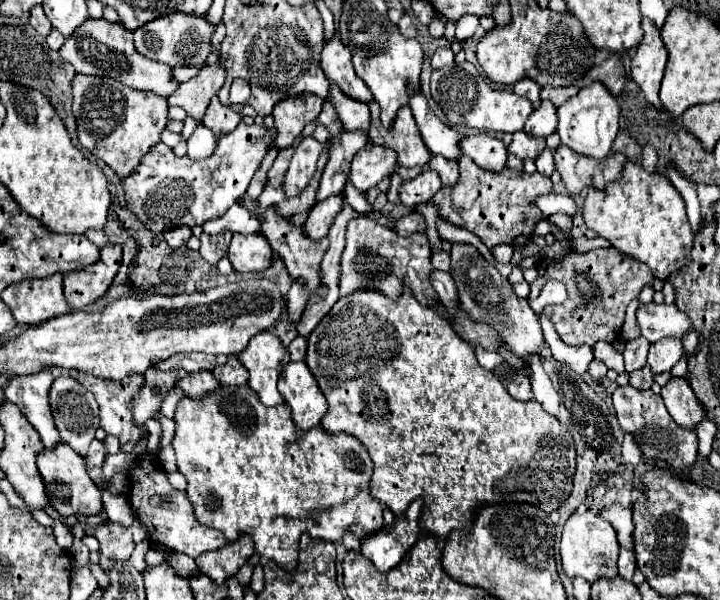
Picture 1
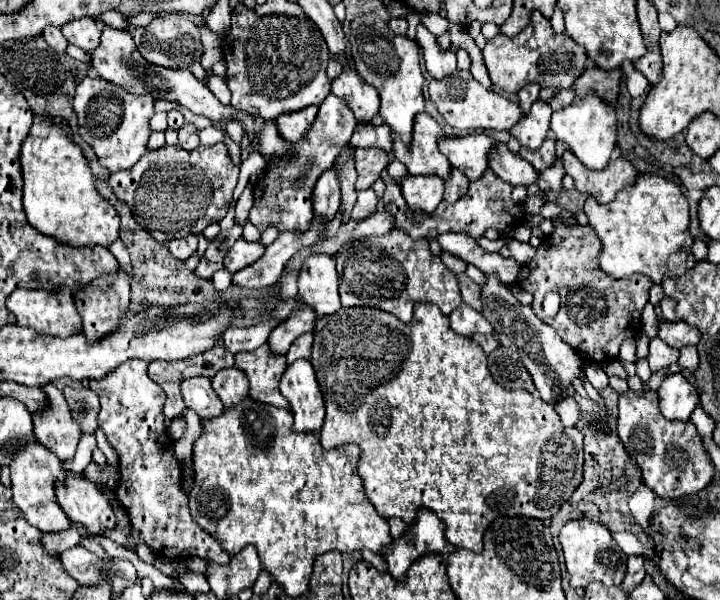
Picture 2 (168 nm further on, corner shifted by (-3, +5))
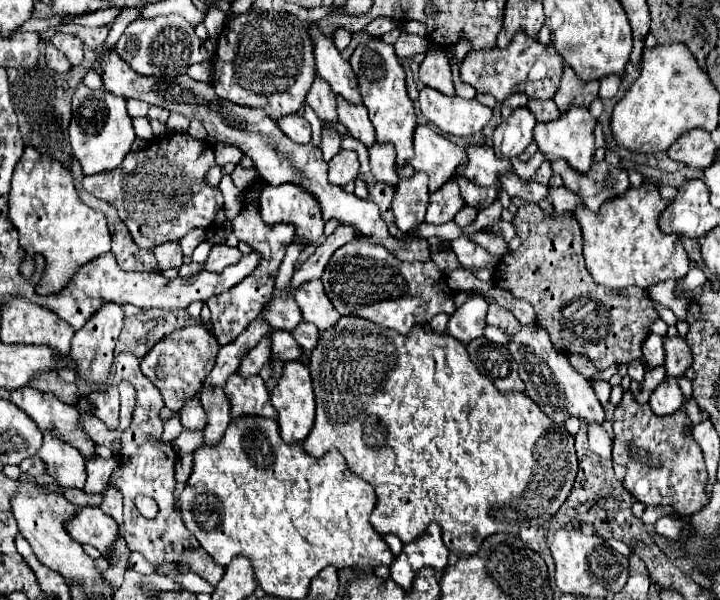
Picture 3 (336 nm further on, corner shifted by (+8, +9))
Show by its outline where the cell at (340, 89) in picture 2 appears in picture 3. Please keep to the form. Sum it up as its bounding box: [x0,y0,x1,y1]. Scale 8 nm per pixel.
[337,97,375,147]

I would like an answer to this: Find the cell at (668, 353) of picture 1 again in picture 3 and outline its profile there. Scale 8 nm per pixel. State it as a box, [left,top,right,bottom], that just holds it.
[643,333,665,367]

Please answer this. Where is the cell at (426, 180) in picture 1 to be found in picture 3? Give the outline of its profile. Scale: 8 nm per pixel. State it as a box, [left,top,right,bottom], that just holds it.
[393,173,429,233]

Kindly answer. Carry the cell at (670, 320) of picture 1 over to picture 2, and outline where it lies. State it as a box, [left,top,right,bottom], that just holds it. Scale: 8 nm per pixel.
[658,317,700,349]

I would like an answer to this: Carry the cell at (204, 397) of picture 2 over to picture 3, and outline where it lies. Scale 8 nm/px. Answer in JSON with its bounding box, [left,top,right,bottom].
[179,399,205,431]

